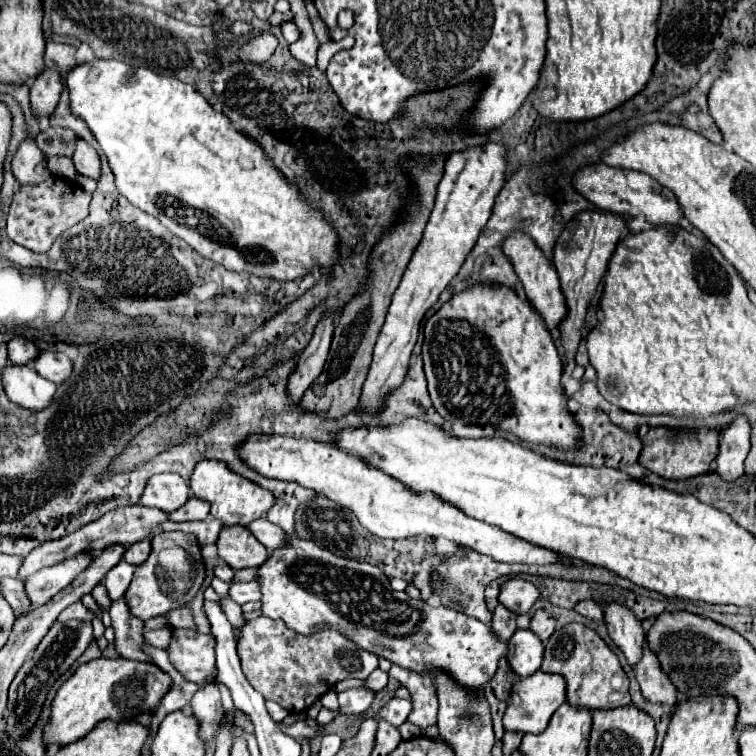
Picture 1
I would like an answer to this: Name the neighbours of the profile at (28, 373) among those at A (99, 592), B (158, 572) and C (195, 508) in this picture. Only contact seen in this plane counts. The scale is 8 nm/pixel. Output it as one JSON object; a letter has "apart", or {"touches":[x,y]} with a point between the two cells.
{"A":"apart","B":"apart","C":"apart"}

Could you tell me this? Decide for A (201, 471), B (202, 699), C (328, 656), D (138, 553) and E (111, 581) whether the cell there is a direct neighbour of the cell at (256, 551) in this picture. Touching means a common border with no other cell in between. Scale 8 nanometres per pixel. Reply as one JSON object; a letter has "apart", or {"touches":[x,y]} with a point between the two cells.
{"A":{"touches":[236,523]},"B":"apart","C":"apart","D":"apart","E":"apart"}

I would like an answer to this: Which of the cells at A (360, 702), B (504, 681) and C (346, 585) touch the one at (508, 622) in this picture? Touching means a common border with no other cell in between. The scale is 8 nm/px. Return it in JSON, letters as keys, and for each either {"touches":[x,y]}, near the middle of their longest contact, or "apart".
{"A":"apart","B":"apart","C":{"touches":[495,636]}}

